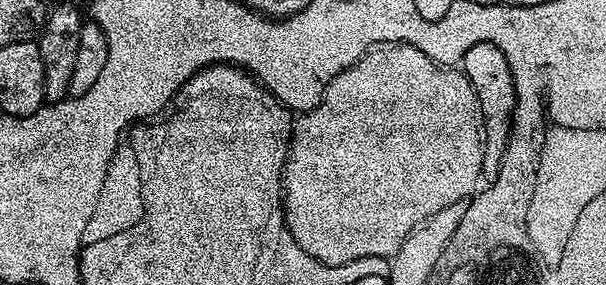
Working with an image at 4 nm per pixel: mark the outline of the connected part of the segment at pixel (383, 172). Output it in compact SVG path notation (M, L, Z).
M385 43L373 47L351 67L346 67L340 75L333 77L319 104L312 111L300 114L294 124L291 144L287 147L287 160L283 163L287 168L289 233L308 257L325 265L343 266L365 257L387 259L395 255L397 249L401 249L401 241L405 241L405 237L409 237L409 233L417 225L421 225L421 221L433 217L433 213L446 209L448 205L453 205L453 201L467 199L480 186L478 183L481 183L483 173L484 142L479 98L475 87L462 70L451 65L435 63L429 57L425 57L421 49L408 43Z

